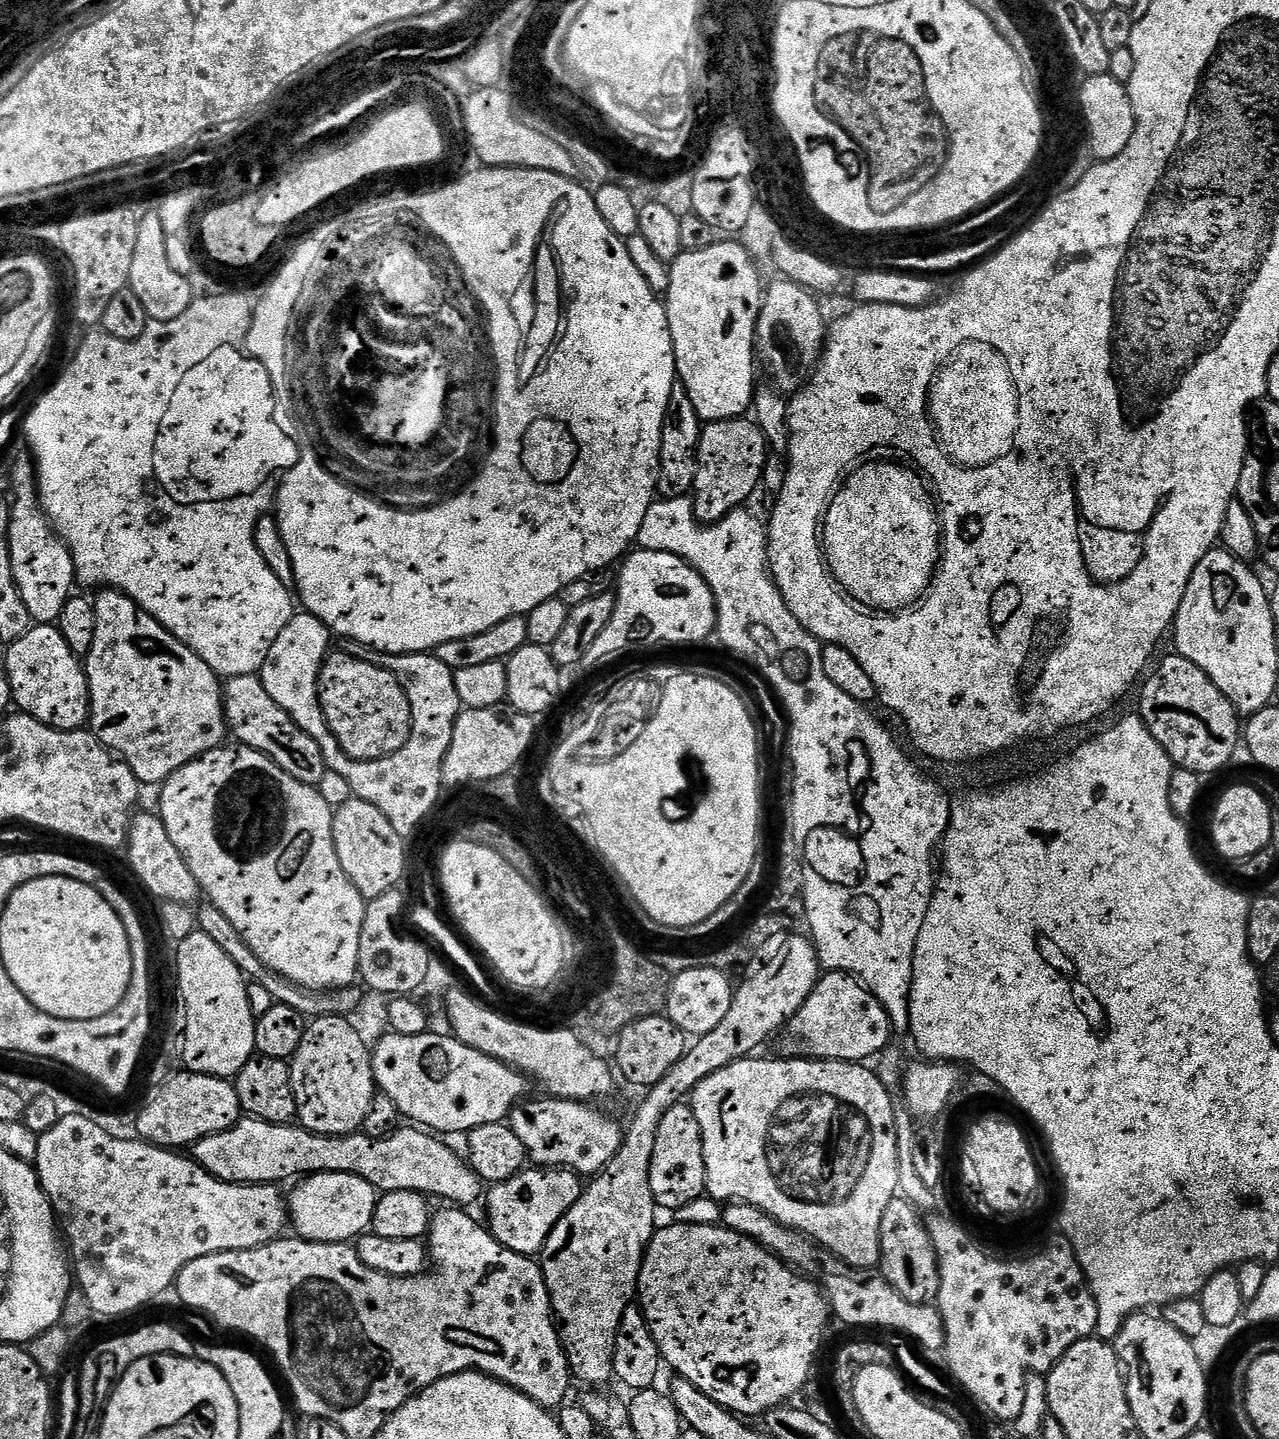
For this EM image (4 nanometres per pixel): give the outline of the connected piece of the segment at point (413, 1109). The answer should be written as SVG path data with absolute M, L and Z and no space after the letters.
M429 1030L421 1036L403 1036L394 1031L389 1031L387 1035L371 1049L376 1087L394 1102L394 1106L398 1106L401 1117L413 1125L436 1134L467 1134L478 1126L507 1121L513 1108L529 1095L530 1080L523 1072L517 1072L509 1064L498 1062L466 1046L451 1034L439 1036L435 1030Z

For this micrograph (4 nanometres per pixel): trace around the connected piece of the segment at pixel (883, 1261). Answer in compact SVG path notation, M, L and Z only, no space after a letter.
M899 1194L893 1196L882 1214L878 1272L898 1294L902 1294L902 1298L906 1298L906 1302L935 1305L940 1289L940 1267L934 1242L922 1212Z

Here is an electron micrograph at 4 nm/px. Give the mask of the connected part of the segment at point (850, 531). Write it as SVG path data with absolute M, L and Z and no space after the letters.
M880 458L880 468L857 468L847 480L840 492L832 499L828 513L822 525L822 547L828 562L828 569L835 580L844 580L848 584L848 593L868 600L873 612L881 614L899 614L911 609L920 597L920 556L932 556L932 476L930 470L910 466L909 468L892 468L892 458Z

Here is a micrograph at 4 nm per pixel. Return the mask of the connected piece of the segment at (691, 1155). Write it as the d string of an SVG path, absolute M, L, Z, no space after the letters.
M681 1102L670 1106L658 1122L658 1135L654 1138L654 1158L650 1158L650 1190L654 1194L657 1209L684 1208L706 1192L706 1158L702 1154L702 1130L691 1103Z

